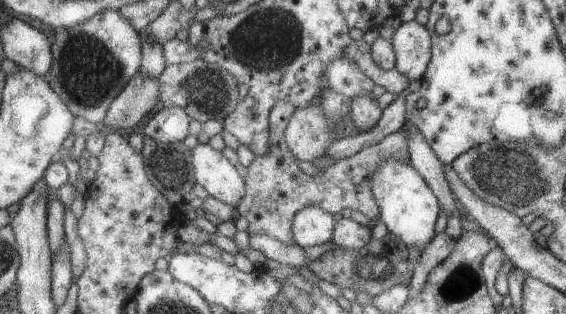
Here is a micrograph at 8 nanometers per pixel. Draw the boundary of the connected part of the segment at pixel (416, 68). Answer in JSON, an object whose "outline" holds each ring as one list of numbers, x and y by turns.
{"outline":[[414,19,399,23,391,38,395,52,395,69,410,80,419,80,431,57,428,30]]}

